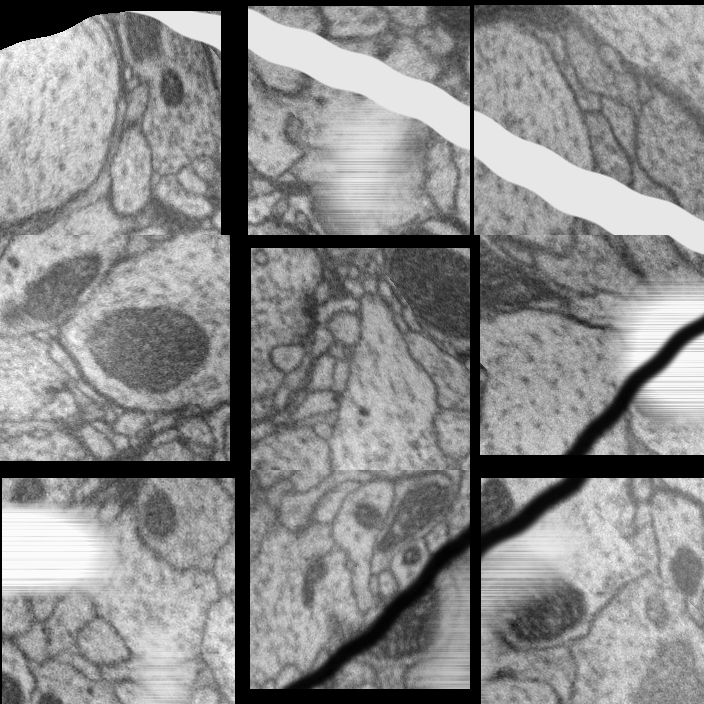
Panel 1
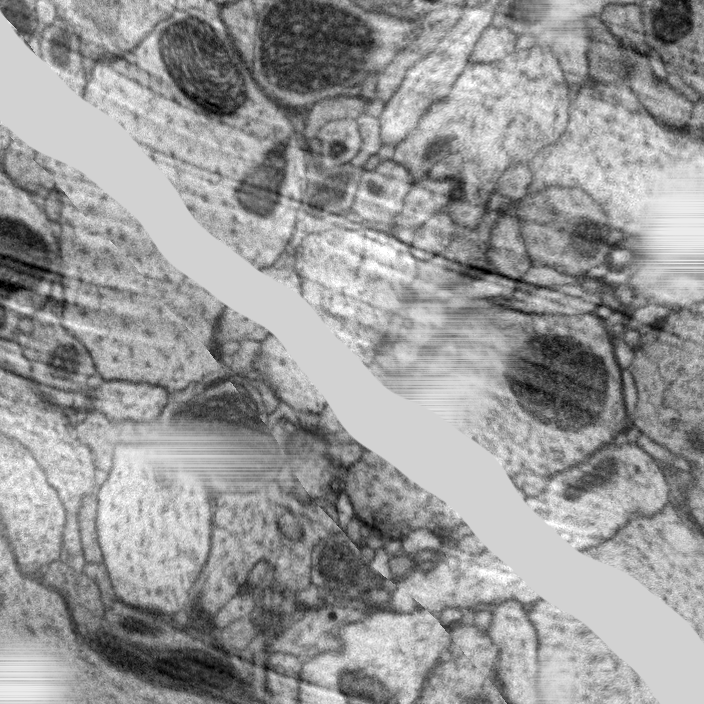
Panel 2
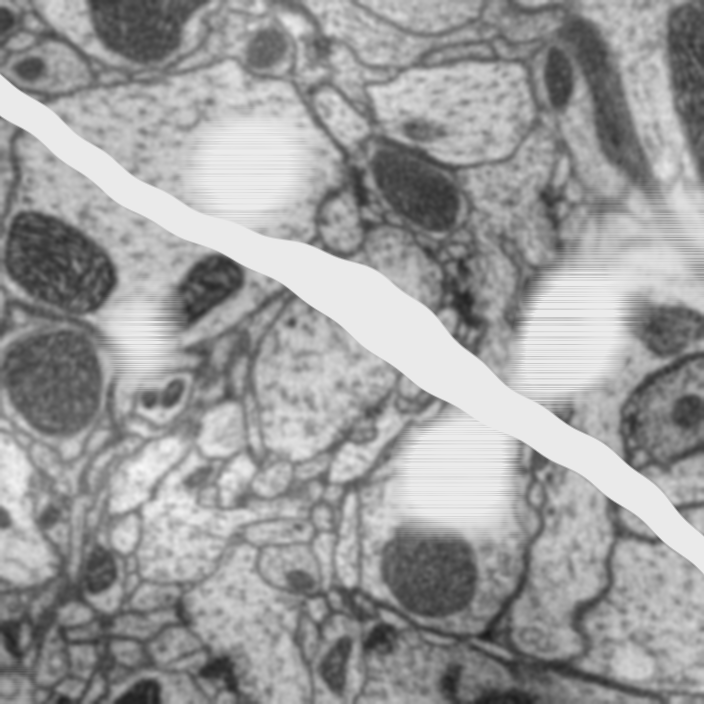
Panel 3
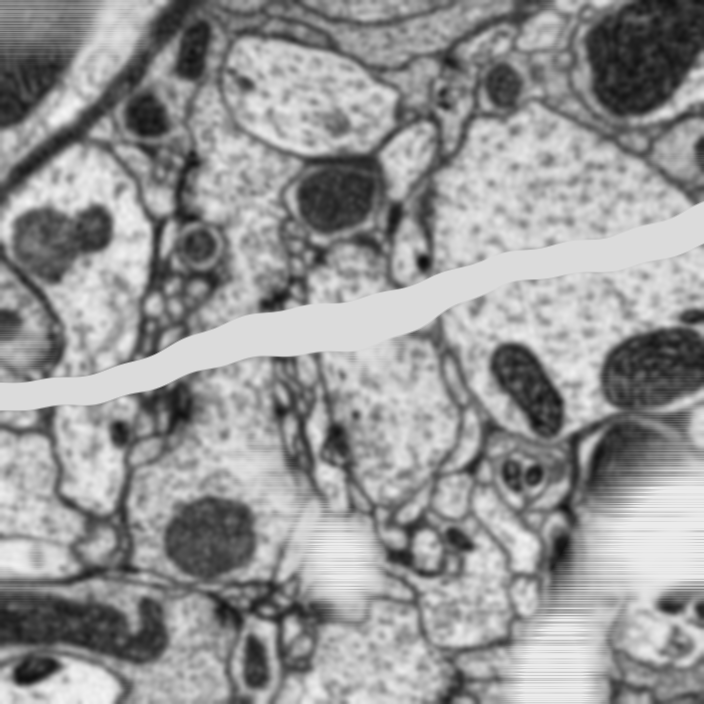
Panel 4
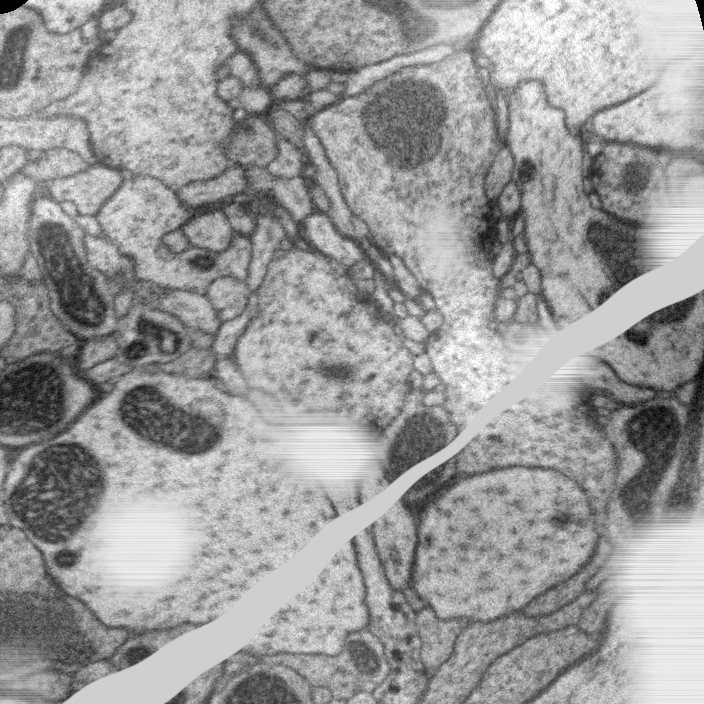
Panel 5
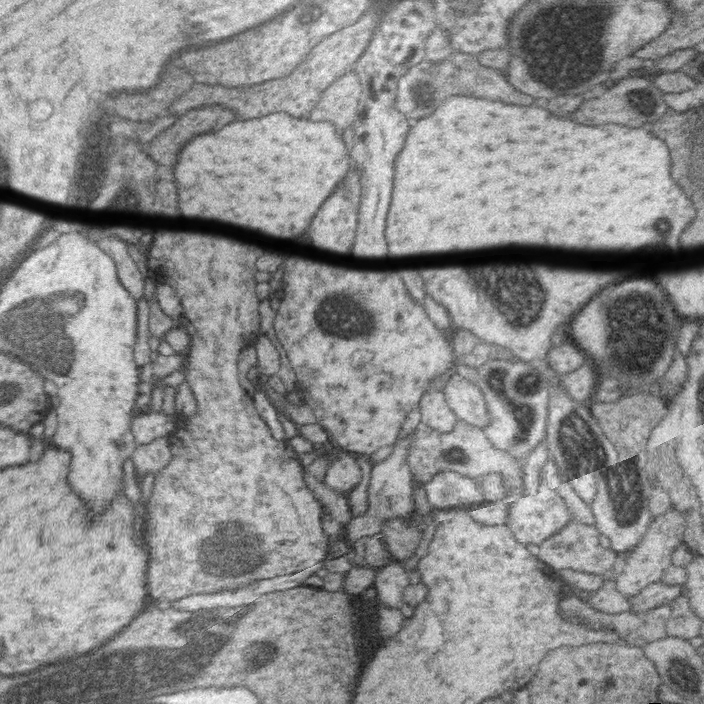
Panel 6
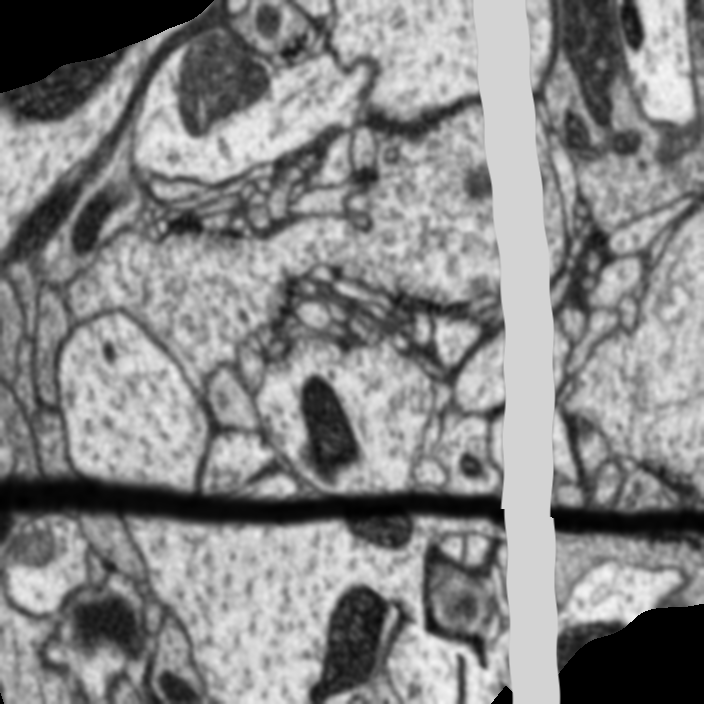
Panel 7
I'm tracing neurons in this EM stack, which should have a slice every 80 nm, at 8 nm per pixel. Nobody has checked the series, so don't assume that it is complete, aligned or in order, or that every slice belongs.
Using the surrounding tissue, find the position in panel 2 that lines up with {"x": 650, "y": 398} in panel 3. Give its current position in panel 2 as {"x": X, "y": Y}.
{"x": 454, "y": 675}

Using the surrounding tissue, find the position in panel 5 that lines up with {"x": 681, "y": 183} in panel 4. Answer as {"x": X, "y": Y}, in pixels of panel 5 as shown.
{"x": 143, "y": 627}

